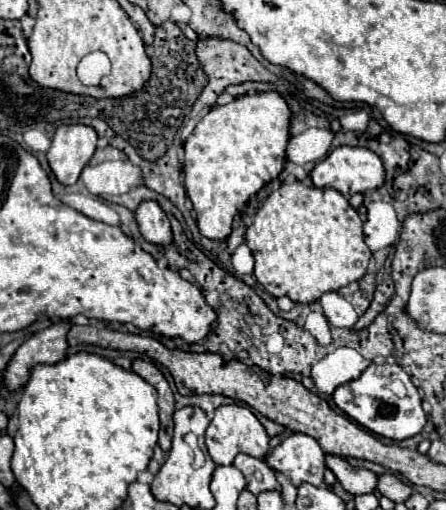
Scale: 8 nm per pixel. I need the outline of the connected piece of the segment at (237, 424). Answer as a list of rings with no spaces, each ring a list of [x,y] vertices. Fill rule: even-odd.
[[[222,405],[216,409],[212,423],[206,429],[206,447],[216,465],[232,465],[238,453],[246,453],[250,457],[262,459],[268,451],[270,437],[256,415],[244,405]]]

